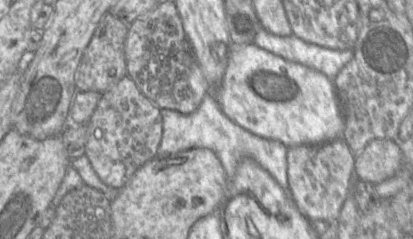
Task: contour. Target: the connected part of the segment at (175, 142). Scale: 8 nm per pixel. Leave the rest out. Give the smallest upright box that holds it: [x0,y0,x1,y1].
[157,94,292,199]

